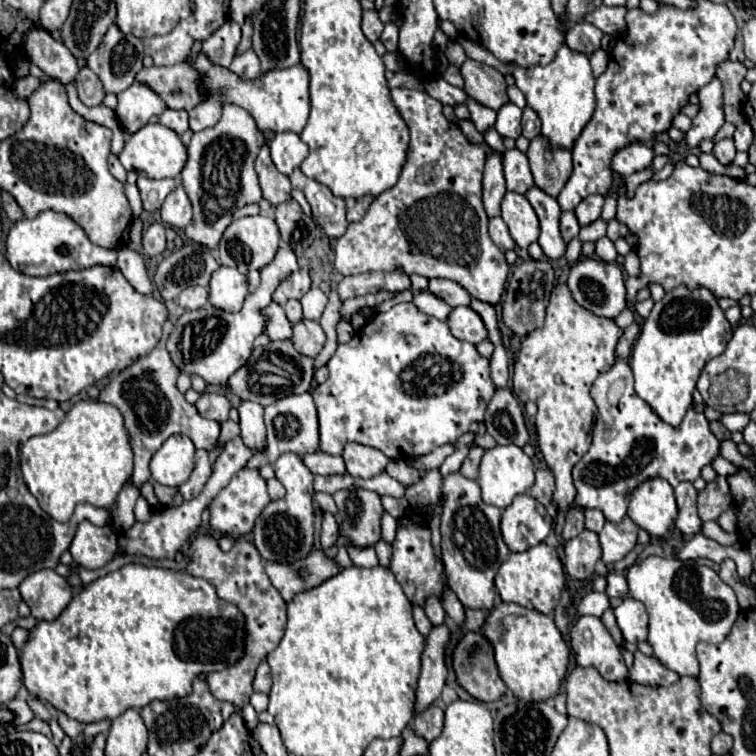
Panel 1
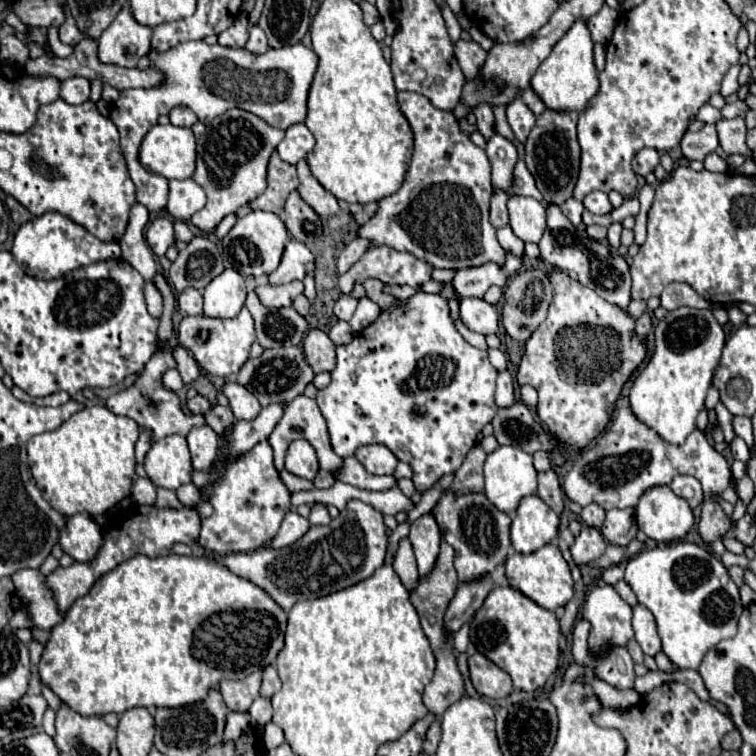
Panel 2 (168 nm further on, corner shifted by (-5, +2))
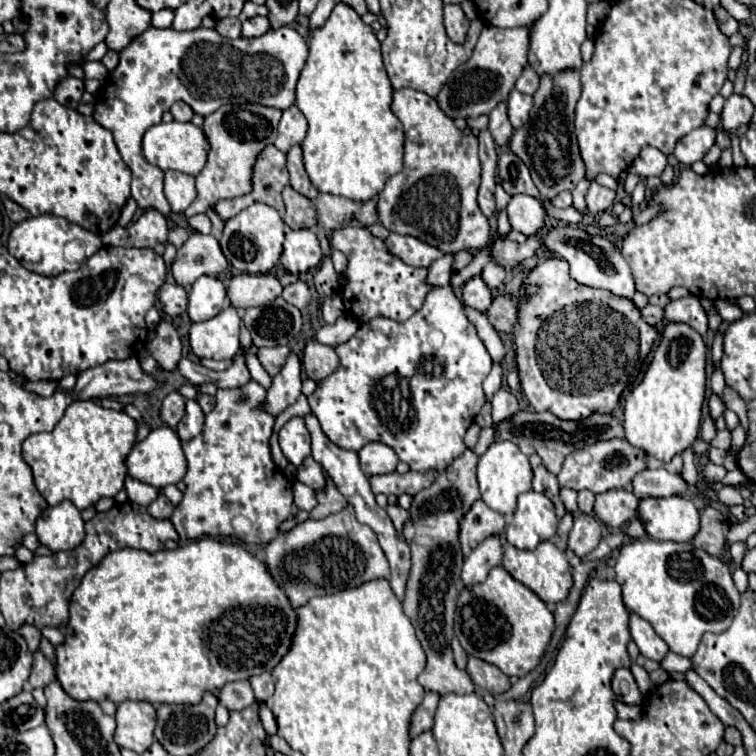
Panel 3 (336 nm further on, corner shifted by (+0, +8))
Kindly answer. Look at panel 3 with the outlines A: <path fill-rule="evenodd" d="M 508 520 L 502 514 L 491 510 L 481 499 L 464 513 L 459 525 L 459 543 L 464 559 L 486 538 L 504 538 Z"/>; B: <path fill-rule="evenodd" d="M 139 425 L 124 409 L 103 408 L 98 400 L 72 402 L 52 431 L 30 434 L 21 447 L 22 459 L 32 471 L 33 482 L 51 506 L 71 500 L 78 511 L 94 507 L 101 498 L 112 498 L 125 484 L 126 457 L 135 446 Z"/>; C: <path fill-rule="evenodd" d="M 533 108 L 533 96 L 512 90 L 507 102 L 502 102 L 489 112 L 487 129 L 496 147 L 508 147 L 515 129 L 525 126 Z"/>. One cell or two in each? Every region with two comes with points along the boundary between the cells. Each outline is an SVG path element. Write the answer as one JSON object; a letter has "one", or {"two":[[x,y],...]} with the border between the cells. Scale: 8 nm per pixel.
{"A":"one","B":"one","C":{"two":[[507,102],[507,117],[514,129]]}}

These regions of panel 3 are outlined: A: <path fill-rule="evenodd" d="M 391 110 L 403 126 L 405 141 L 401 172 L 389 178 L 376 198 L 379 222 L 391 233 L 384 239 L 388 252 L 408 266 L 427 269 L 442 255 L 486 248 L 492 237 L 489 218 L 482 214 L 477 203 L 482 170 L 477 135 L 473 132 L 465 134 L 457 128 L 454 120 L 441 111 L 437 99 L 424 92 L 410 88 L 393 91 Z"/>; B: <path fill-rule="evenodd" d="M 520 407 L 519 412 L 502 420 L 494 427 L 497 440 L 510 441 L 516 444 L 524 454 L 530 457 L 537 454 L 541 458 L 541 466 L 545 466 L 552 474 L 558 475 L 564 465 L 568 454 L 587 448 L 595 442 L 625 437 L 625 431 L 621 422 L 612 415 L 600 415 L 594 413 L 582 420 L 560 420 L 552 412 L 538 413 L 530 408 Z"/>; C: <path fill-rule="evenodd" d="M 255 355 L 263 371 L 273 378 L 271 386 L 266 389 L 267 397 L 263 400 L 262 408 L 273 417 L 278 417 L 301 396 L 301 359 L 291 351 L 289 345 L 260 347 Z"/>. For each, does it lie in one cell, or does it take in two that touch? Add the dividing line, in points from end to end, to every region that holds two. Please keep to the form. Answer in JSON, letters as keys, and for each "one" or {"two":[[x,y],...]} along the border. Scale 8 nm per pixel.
{"A":{"two":[[391,233],[395,231],[403,235],[412,235],[433,245],[442,254]]},"B":"one","C":{"two":[[291,351],[283,365],[273,378]]}}

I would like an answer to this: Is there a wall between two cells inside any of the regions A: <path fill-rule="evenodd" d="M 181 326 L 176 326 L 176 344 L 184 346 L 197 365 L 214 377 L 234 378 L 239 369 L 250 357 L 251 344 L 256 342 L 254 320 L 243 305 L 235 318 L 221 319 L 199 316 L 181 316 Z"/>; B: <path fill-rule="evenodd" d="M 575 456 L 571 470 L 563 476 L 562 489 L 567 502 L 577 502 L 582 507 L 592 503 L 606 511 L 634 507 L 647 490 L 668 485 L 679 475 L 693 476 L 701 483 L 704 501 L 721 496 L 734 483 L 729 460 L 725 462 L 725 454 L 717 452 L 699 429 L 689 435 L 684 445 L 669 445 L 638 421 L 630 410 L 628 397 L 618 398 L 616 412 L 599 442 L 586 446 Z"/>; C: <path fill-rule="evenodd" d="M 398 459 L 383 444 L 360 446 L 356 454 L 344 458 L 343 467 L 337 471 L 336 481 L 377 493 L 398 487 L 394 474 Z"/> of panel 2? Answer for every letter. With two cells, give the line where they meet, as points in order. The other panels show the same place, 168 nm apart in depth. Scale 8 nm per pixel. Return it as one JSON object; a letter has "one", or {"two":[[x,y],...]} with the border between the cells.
{"A":"one","B":"one","C":{"two":[[354,455],[370,473],[391,475]]}}

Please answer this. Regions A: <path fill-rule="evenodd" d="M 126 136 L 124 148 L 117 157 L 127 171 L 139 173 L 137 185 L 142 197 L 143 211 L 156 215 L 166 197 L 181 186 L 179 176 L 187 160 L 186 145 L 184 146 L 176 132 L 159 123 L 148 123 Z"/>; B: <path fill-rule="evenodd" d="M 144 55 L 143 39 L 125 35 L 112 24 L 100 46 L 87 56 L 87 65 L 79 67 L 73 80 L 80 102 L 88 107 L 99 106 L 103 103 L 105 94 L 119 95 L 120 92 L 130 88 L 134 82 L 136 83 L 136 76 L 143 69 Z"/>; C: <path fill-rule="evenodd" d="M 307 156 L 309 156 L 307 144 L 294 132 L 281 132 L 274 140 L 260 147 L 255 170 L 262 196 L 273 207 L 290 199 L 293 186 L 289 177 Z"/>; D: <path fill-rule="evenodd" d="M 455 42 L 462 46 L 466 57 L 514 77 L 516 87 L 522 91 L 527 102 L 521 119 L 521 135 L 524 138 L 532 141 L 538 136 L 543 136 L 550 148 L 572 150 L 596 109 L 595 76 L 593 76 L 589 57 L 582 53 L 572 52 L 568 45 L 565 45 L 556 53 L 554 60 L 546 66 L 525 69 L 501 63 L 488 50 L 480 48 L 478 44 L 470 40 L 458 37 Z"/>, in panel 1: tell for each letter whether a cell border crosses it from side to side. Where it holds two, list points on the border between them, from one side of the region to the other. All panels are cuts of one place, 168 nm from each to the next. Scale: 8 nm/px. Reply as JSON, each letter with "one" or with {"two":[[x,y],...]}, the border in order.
{"A":{"two":[[139,174],[143,173],[153,178],[173,177],[178,180]]},"B":{"two":[[87,65],[98,78],[104,94]]},"C":{"two":[[267,143],[272,163],[288,177]]},"D":{"two":[[527,107],[539,118],[541,135]]}}

